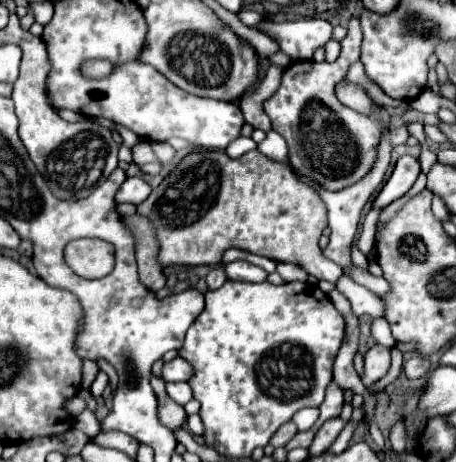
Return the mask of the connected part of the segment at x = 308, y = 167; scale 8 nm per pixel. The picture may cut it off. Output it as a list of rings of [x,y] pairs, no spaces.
[[[354,16],[348,24],[346,38],[340,42],[340,56],[334,62],[314,62],[314,60],[292,62],[288,68],[284,68],[282,82],[280,82],[278,90],[272,94],[272,98],[268,98],[264,102],[264,110],[272,120],[272,130],[282,134],[288,142],[290,166],[298,174],[316,182],[320,188],[332,190],[332,192],[348,188],[368,174],[368,170],[372,168],[372,164],[376,160],[376,150],[378,150],[382,126],[386,126],[386,124],[380,124],[380,120],[370,120],[370,116],[360,114],[360,112],[344,106],[334,94],[334,86],[346,77],[348,68],[360,59],[361,44],[362,28],[358,16]]]

